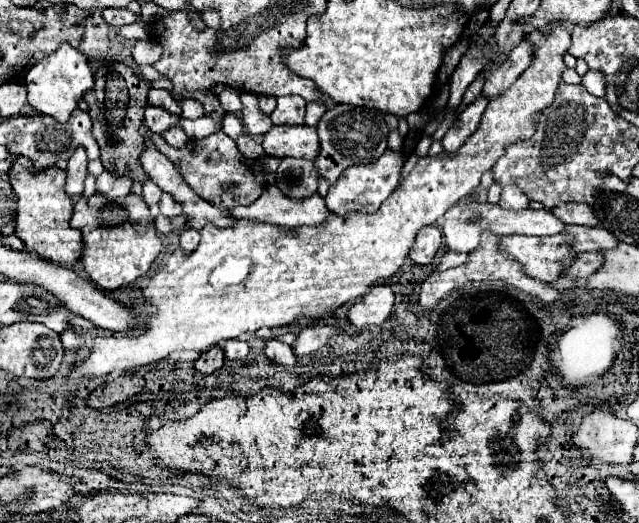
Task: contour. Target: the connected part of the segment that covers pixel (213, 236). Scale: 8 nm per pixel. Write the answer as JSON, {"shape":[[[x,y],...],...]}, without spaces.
{"shape":[[[553,23],[549,27],[549,33],[545,31],[547,29],[535,29],[525,37],[535,47],[529,69],[523,71],[523,75],[499,99],[493,99],[487,105],[483,119],[477,131],[471,135],[471,139],[467,139],[467,143],[463,143],[463,147],[459,147],[455,155],[441,153],[437,157],[419,159],[409,177],[405,179],[405,183],[383,201],[379,211],[371,215],[347,215],[347,219],[339,219],[339,215],[329,213],[325,225],[295,227],[299,235],[287,235],[287,231],[283,231],[283,227],[279,225],[269,225],[251,219],[237,219],[235,227],[229,229],[219,229],[209,223],[207,227],[201,229],[199,247],[191,255],[185,255],[181,249],[171,253],[167,265],[157,275],[153,275],[149,285],[143,289],[145,303],[157,307],[157,315],[147,319],[145,333],[139,337],[127,335],[97,337],[91,355],[73,367],[69,381],[77,383],[89,377],[115,379],[123,373],[129,373],[135,367],[149,365],[153,361],[163,361],[173,351],[195,349],[201,353],[217,345],[217,341],[221,339],[251,335],[259,327],[273,329],[281,325],[291,325],[299,315],[321,317],[333,307],[361,299],[371,285],[377,285],[379,281],[397,273],[399,267],[405,263],[419,229],[425,225],[437,225],[437,221],[445,215],[449,207],[465,199],[479,185],[481,175],[489,171],[499,157],[505,155],[505,149],[511,143],[515,143],[515,139],[525,141],[533,137],[541,111],[553,103],[553,97],[561,83],[561,75],[567,69],[563,57],[571,47],[571,33],[561,23]]]}

